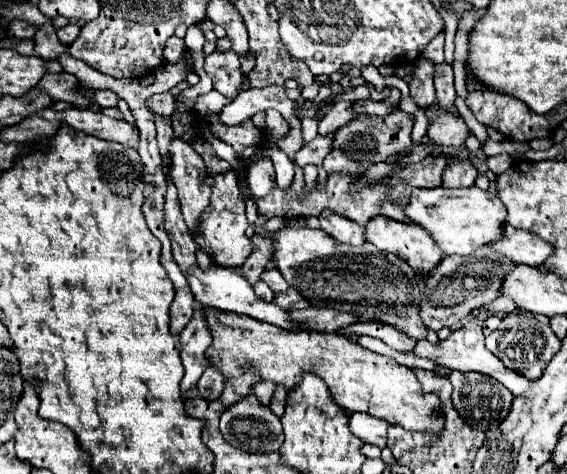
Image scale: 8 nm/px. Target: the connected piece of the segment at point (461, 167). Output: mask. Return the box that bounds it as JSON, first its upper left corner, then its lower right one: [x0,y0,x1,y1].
[443,161,477,187]

